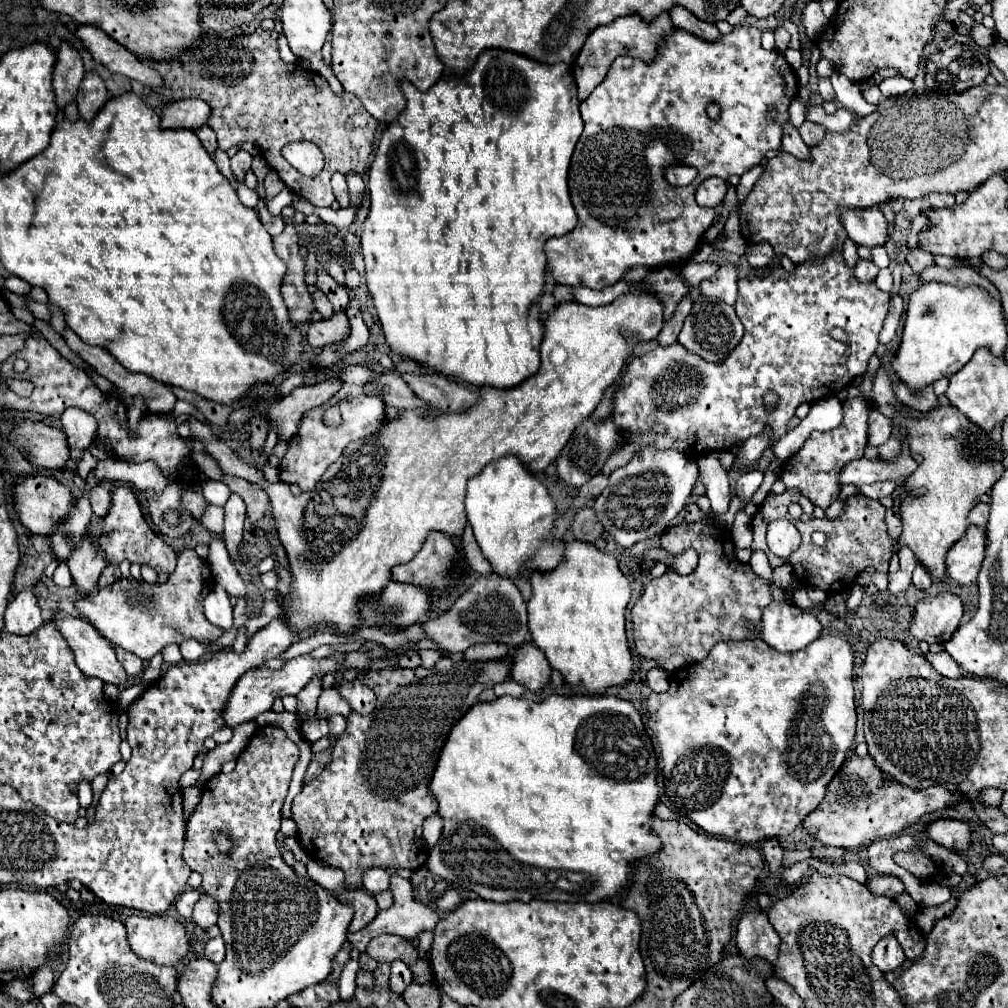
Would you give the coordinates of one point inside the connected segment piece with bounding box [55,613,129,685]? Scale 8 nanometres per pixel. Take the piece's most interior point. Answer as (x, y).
(94, 654)

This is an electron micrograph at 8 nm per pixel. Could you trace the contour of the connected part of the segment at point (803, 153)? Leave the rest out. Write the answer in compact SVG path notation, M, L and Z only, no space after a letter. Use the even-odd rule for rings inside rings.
M787 123L783 127L783 151L791 153L793 157L799 157L799 159L805 159L805 161L811 161L811 149L803 143L803 139L799 137L799 131Z

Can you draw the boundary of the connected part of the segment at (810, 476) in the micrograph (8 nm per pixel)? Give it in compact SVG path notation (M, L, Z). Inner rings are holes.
M853 397L843 401L843 421L837 429L825 431L825 433L811 433L811 437L803 443L799 453L789 457L781 471L781 481L787 485L787 489L799 487L805 497L809 497L817 507L827 509L841 489L837 473L847 461L863 457L863 451L867 447L867 419L869 419L871 403L865 397ZM799 459L799 461L797 461ZM831 491L831 495L829 495Z

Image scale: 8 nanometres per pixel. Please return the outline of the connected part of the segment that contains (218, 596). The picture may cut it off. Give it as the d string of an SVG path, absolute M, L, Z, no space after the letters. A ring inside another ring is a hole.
M217 585L207 597L205 597L205 617L219 629L229 631L233 627L233 607L229 603L227 591Z

